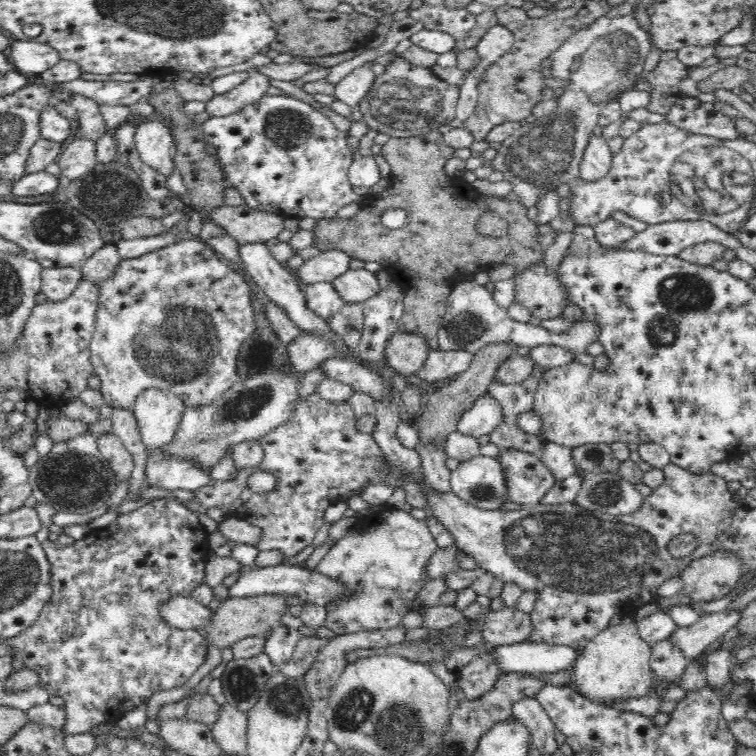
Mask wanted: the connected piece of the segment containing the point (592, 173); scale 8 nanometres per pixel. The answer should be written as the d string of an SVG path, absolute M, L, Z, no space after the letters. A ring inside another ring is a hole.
M592 135L585 149L578 177L583 178L586 182L600 180L611 170L612 162L613 155L607 140L604 137Z

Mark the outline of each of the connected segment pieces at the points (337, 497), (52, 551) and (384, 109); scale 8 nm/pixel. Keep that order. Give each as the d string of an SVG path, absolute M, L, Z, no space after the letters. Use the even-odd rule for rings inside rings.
M316 393L311 394L306 400L296 404L294 414L284 424L280 424L260 439L264 456L257 467L237 469L236 476L231 480L212 480L210 484L194 491L196 501L206 511L218 507L230 512L231 517L260 527L262 536L255 544L258 551L279 550L284 559L298 556L313 542L316 533L325 524L324 514L327 508L341 501L345 494L367 487L366 484L369 485L370 480L374 480L381 473L381 468L386 463L374 437L356 427L357 417L349 401L330 402ZM259 470L271 472L277 478L277 485L272 492L259 494L248 488L248 477Z
M160 498L154 499L151 503L137 510L132 510L127 514L120 514L117 520L114 520L106 528L90 530L85 538L76 541L72 546L62 546L62 544L57 542L44 540L44 532L42 530L35 535L37 540L43 544L47 560L52 566L52 598L41 609L35 624L25 632L22 632L22 635L8 640L5 645L9 649L9 653L15 653L15 656L12 656L12 658L15 657L22 660L24 667L36 671L38 679L40 679L39 685L42 688L45 688L51 695L61 696L62 700L64 700L64 709L66 711L66 724L62 728L64 734L89 733L98 724L117 722L126 713L132 712L136 706L147 704L148 700L156 692L184 686L190 680L190 676L204 662L208 652L206 640L194 631L186 631L185 629L175 628L167 624L166 619L160 615L160 606L166 600L174 598L174 596L191 595L197 586L205 582L205 567L209 548L212 550L218 549L228 541L218 530L210 534L209 540L206 540L205 531L205 527L200 524L199 518L196 517L194 512L184 507L180 500L176 498Z
M402 56L387 66L384 74L377 76L372 89L358 108L369 128L391 137L410 138L422 136L430 130L442 128L455 118L459 102L459 87L447 84L436 77L431 68L414 66Z

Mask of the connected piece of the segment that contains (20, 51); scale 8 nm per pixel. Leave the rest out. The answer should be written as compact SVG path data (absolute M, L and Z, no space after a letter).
M15 41L8 53L10 61L24 76L39 76L61 60L54 48L32 41Z

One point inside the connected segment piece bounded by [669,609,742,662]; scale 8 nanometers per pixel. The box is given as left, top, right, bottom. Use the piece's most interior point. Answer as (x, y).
(693, 640)

